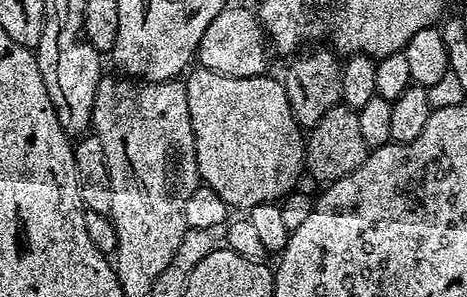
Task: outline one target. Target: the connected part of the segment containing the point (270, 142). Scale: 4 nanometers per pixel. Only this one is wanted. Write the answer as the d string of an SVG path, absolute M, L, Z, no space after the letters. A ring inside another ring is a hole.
M195 67L185 77L199 180L206 188L217 191L217 195L221 195L221 199L225 199L232 210L250 211L257 203L282 201L298 186L295 184L299 176L305 173L304 130L289 107L282 80L278 76L271 76L234 77L212 69Z

